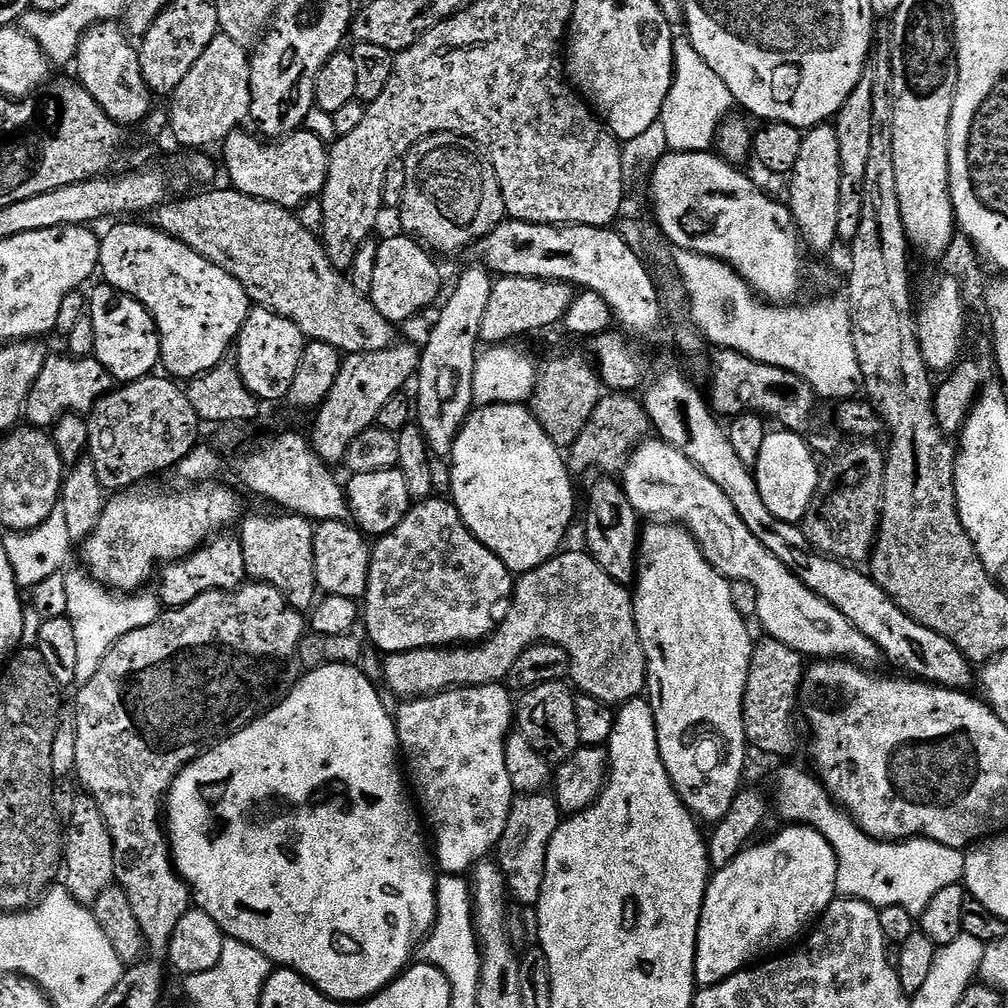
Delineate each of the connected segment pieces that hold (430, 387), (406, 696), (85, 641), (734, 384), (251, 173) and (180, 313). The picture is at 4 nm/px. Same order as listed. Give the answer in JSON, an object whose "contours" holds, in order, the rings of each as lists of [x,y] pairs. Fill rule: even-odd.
{"contours":[[[[483,266],[468,268],[460,276],[456,289],[448,301],[443,301],[440,321],[428,336],[428,345],[423,345],[420,357],[418,380],[424,385],[416,396],[416,416],[418,427],[423,433],[427,450],[433,457],[451,457],[456,436],[469,418],[474,408],[472,383],[481,347],[480,327],[486,318],[486,306],[494,283],[493,273]]],[[[587,551],[567,552],[546,561],[542,566],[523,573],[515,581],[512,590],[512,605],[499,628],[487,640],[471,646],[449,646],[446,648],[423,648],[409,652],[394,652],[384,664],[383,687],[401,696],[401,701],[421,700],[423,696],[436,696],[452,688],[477,688],[487,684],[507,681],[510,666],[530,646],[535,644],[557,644],[572,663],[571,683],[586,696],[598,698],[609,706],[623,706],[637,699],[645,691],[648,679],[648,659],[644,657],[642,642],[638,638],[636,619],[632,609],[633,593],[606,574],[602,566]]],[[[70,571],[65,575],[67,617],[74,626],[74,638],[78,638],[78,674],[76,684],[84,685],[98,674],[98,666],[106,658],[111,648],[126,634],[134,630],[142,630],[142,626],[150,626],[161,614],[162,604],[148,593],[117,594],[104,585],[97,583],[87,571]]],[[[723,350],[715,353],[712,360],[712,396],[710,392],[710,407],[717,417],[735,418],[749,412],[761,416],[765,421],[773,420],[776,426],[789,432],[803,434],[816,424],[816,392],[798,374],[782,370],[778,366],[766,366],[762,362],[754,362],[737,352]]],[[[237,130],[222,145],[227,183],[250,198],[265,200],[289,210],[299,210],[323,192],[328,177],[329,145],[309,130],[293,132],[279,142],[265,142],[259,135]]],[[[116,222],[111,225],[113,228],[102,236],[98,244],[98,272],[103,283],[133,296],[146,306],[160,332],[163,371],[177,381],[191,382],[203,372],[218,366],[229,355],[248,317],[250,301],[246,290],[226,270],[202,258],[182,242],[158,231],[156,227],[140,223],[144,222]]]]}

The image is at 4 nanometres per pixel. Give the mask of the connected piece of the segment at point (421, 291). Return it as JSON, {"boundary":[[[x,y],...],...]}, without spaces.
{"boundary":[[[407,234],[392,236],[376,244],[374,282],[370,299],[373,306],[394,326],[401,326],[407,320],[424,312],[440,296],[440,268],[435,264],[433,253]]]}

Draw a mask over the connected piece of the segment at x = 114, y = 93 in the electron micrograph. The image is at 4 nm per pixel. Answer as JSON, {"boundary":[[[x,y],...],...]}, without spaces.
{"boundary":[[[101,22],[89,28],[81,38],[74,59],[79,83],[102,104],[107,116],[121,126],[143,123],[152,110],[152,101],[154,101],[141,72],[139,51],[130,43],[132,43],[131,39],[119,23]]]}

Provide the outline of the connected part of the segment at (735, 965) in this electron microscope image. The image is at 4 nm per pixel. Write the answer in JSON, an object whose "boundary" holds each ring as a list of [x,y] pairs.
{"boundary":[[[784,828],[773,840],[768,840],[765,844],[756,842],[745,848],[734,858],[734,862],[719,869],[708,881],[708,893],[704,895],[696,939],[697,985],[700,988],[709,988],[720,984],[734,973],[742,972],[745,968],[787,949],[787,944],[795,936],[803,937],[806,929],[819,921],[837,896],[836,855],[830,842],[826,842],[823,831]]]}

